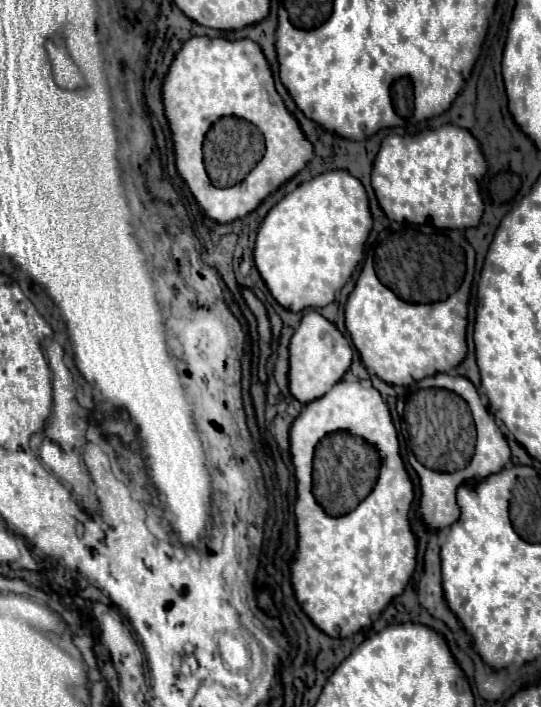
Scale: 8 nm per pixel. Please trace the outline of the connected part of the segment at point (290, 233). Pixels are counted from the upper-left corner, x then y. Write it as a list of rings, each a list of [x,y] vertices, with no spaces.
[[[330,170],[294,188],[268,212],[256,236],[254,246],[256,268],[264,278],[270,294],[284,308],[290,308],[292,312],[302,312],[306,308],[322,308],[330,304],[340,292],[340,288],[350,280],[354,268],[362,260],[364,242],[370,230],[372,230],[372,214],[368,194],[362,182],[348,170]]]

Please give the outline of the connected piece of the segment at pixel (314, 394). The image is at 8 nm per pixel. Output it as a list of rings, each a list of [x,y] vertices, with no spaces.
[[[310,310],[290,340],[290,392],[302,404],[324,396],[350,368],[352,348],[344,334],[316,310]]]

